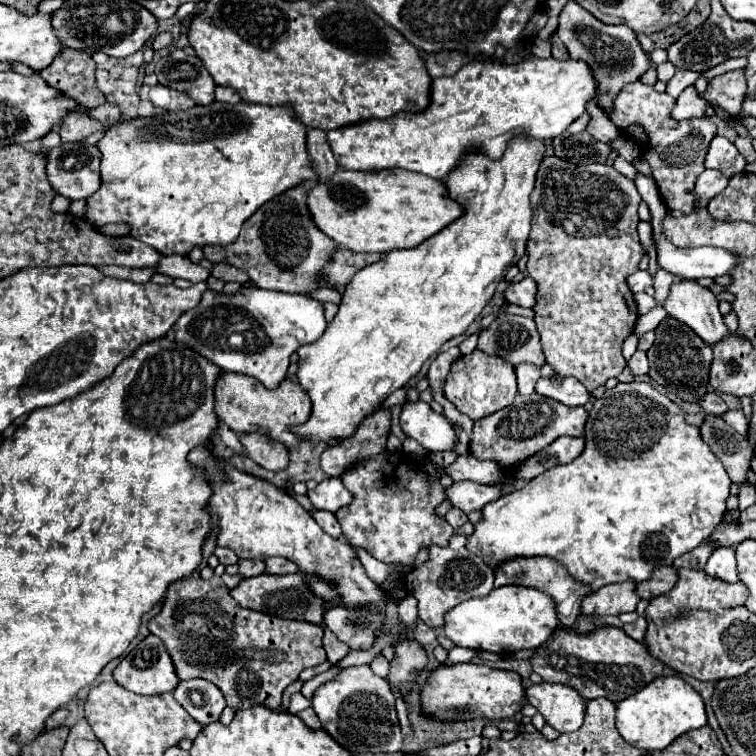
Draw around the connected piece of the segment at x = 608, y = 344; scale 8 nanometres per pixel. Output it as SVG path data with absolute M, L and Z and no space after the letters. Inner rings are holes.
M551 155L543 159L537 171L535 189L531 193L533 221L527 247L527 273L539 283L533 319L541 333L547 363L553 365L557 375L581 381L587 391L605 385L609 377L617 377L625 367L621 343L633 333L637 317L635 299L625 283L625 277L631 275L631 271L637 271L643 257L637 237L639 203L641 195L635 183L609 165L589 163L579 167ZM567 225L573 229L573 235L565 231Z

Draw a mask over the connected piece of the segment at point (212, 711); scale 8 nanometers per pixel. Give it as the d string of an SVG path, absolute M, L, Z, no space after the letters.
M205 679L181 681L173 695L183 705L183 709L201 725L217 721L221 711L227 707L223 693Z

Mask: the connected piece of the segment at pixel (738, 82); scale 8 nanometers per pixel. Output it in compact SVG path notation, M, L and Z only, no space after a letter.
M745 69L727 71L707 81L707 89L699 93L709 105L717 105L723 111L737 114L741 111L747 90Z

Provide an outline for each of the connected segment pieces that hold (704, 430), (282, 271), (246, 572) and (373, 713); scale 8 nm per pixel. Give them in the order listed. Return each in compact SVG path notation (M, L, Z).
M709 417L699 427L701 437L709 443L715 455L721 459L731 481L741 485L747 481L747 455L753 455L753 447L745 437L741 437L733 427L729 427L721 417Z
M295 187L283 195L271 199L257 209L251 219L243 223L243 229L235 243L229 245L205 245L205 259L211 263L229 263L237 269L249 273L251 281L263 289L287 291L287 293L307 293L321 287L319 273L335 251L335 243L321 233L309 211L307 211L307 189Z
M243 559L239 561L239 573L243 577L255 577L265 573L265 563L263 561L251 561L251 559Z
M369 665L347 667L333 681L323 683L311 699L323 731L327 731L349 753L395 753L403 745L399 719L395 713L395 695L389 683L377 677Z

